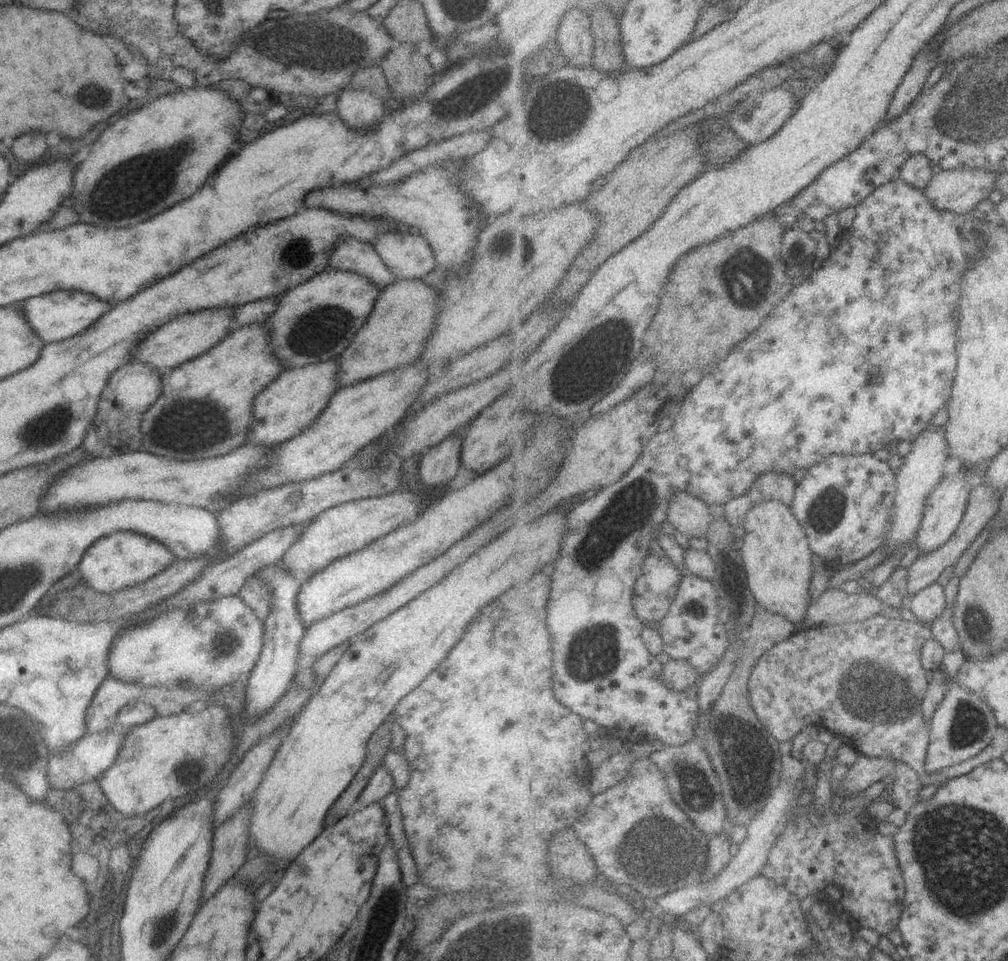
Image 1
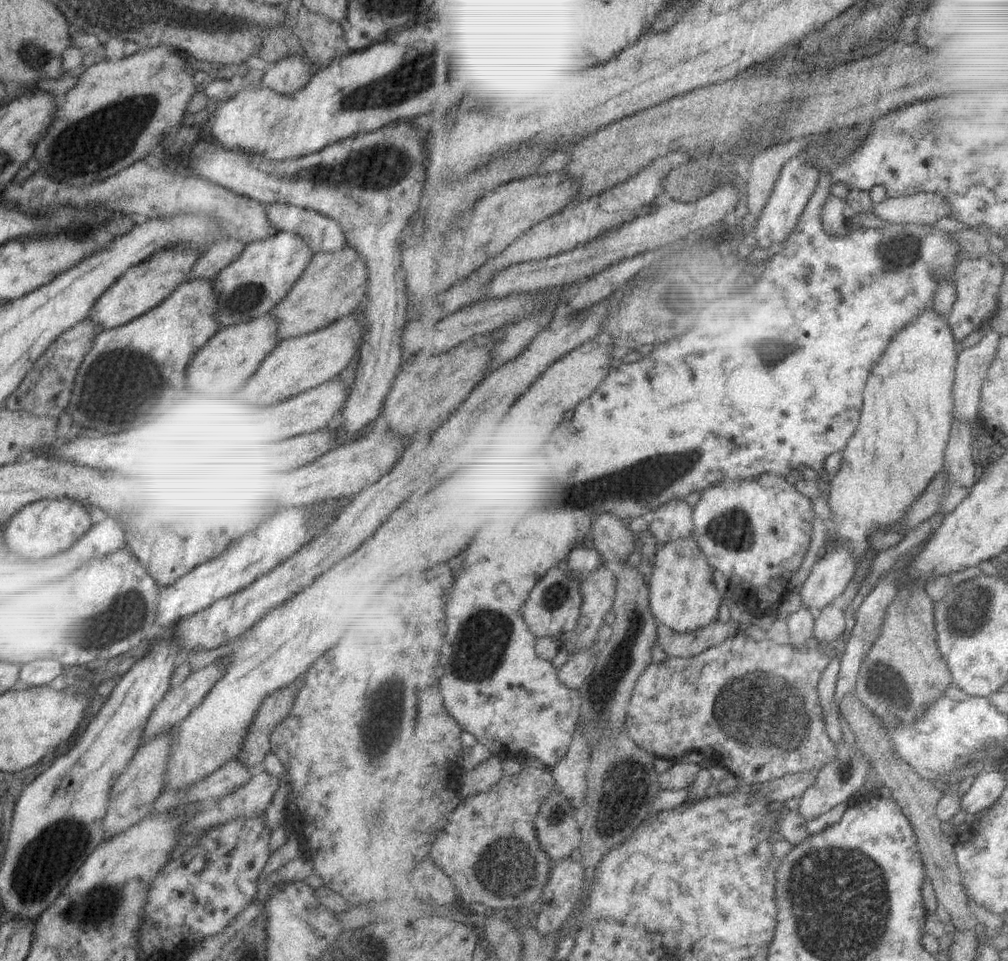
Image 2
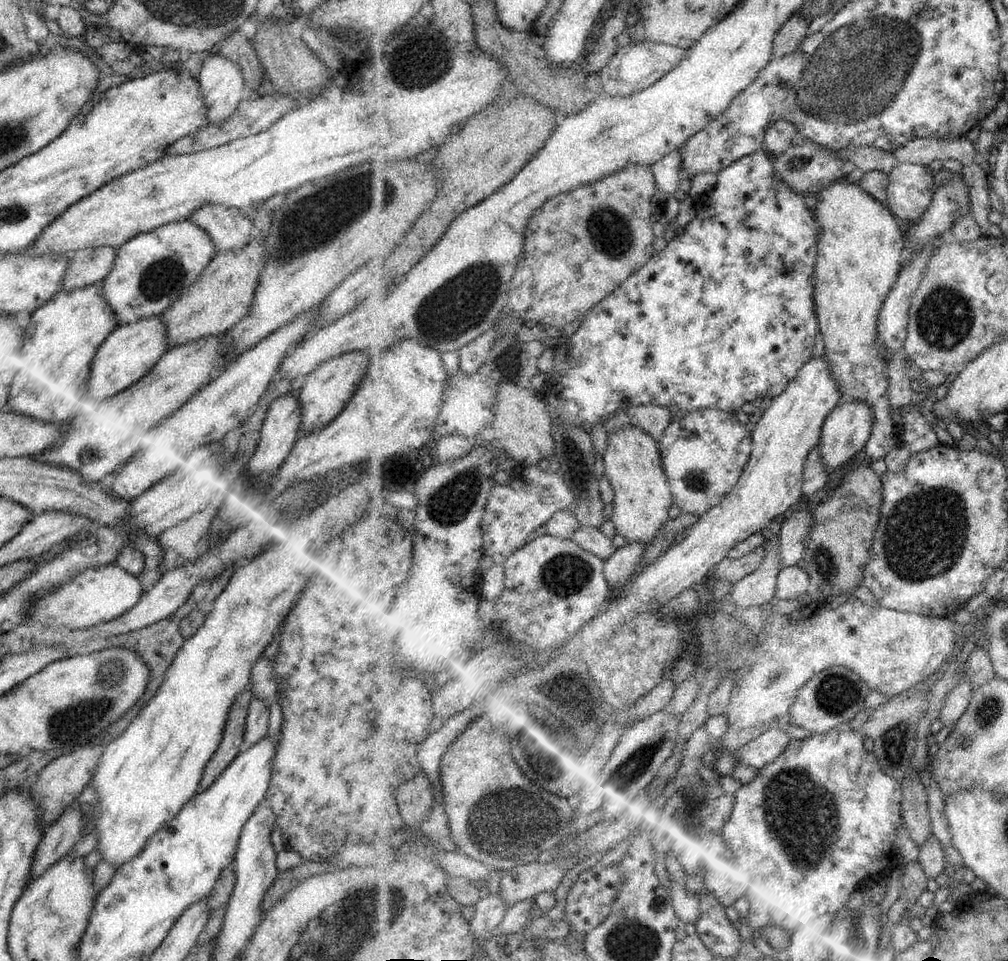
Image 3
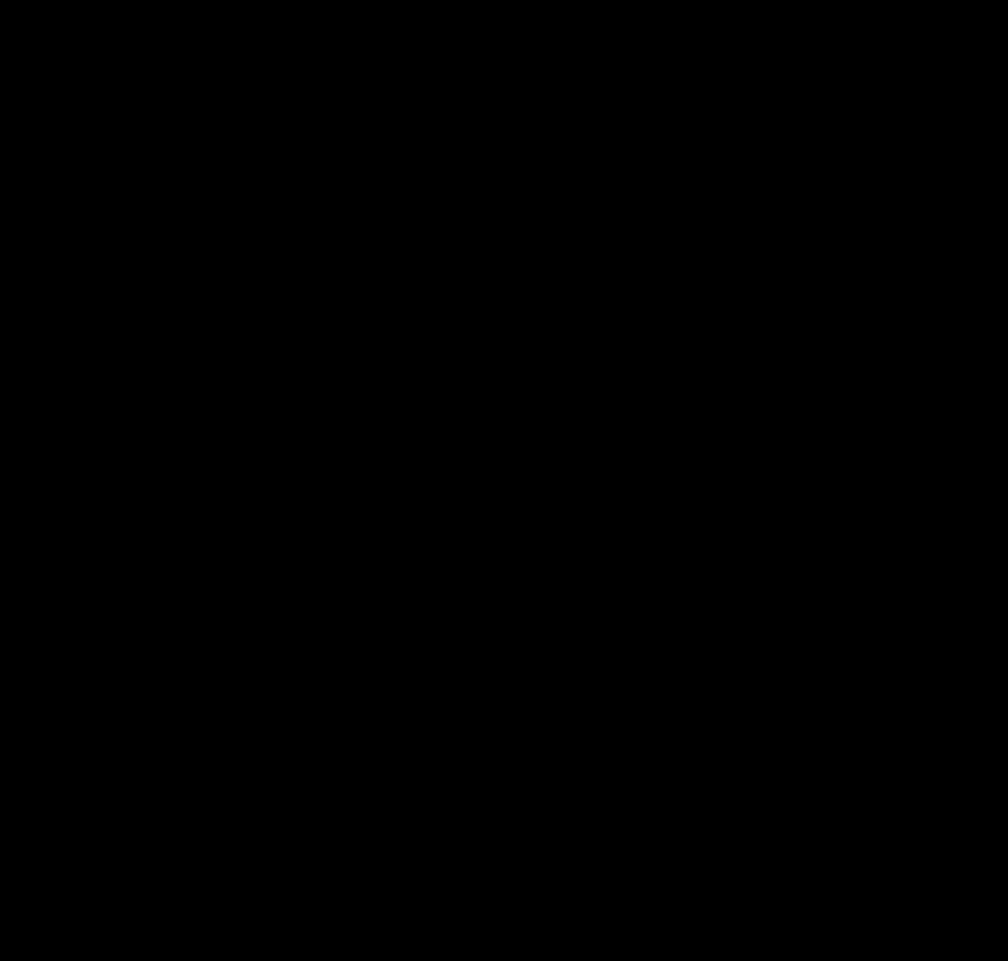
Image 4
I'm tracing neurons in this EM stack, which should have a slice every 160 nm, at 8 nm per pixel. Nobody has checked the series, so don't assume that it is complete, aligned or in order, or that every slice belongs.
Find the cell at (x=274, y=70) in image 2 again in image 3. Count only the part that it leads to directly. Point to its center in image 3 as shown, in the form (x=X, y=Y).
(x=220, y=82)

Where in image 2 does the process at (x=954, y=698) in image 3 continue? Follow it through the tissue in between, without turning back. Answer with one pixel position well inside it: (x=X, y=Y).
(x=986, y=790)

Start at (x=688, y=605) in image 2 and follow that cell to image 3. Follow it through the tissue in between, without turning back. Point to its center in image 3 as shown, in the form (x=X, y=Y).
(x=643, y=499)

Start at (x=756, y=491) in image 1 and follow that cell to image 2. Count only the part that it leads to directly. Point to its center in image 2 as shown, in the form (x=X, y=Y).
(x=675, y=521)

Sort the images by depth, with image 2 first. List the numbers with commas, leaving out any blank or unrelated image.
2, 1, 3

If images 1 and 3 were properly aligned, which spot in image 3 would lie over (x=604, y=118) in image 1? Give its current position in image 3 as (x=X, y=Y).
(x=470, y=68)

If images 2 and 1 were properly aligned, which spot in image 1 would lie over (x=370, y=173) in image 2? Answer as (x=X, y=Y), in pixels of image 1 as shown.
(x=456, y=187)

